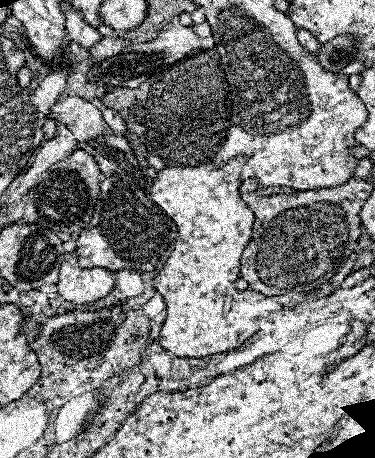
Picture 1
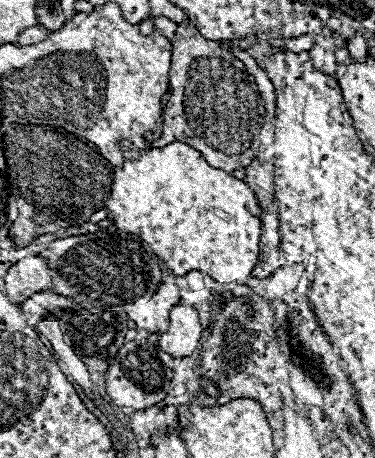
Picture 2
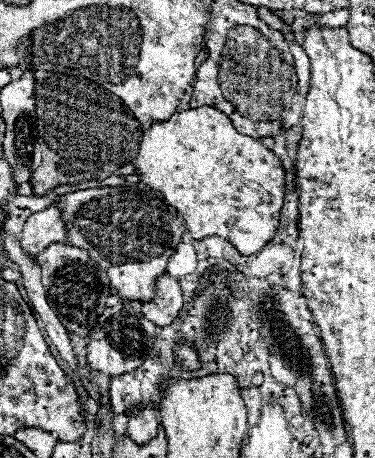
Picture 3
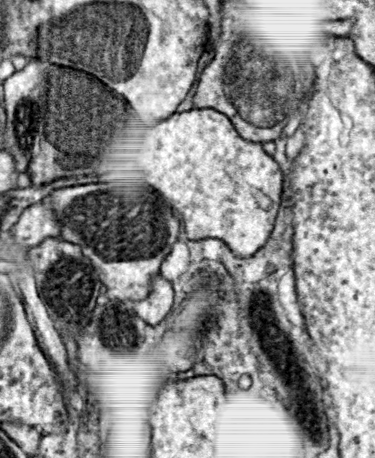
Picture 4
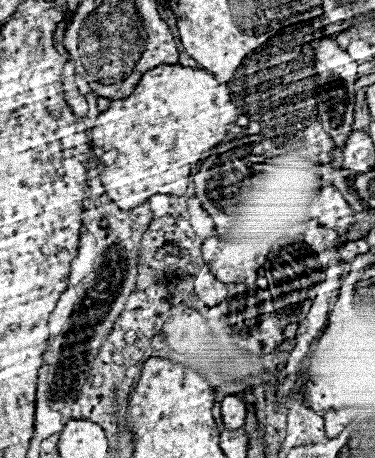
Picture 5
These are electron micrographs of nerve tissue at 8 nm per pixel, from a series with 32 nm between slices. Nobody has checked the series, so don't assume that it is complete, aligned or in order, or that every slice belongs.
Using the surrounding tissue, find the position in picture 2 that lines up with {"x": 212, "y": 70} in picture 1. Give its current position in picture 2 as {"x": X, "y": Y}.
{"x": 25, "y": 135}

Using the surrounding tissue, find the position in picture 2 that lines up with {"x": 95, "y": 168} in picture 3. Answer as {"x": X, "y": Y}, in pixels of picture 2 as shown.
{"x": 72, "y": 214}

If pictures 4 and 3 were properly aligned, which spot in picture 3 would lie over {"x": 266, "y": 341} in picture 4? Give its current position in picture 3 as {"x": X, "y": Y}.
{"x": 277, "y": 336}

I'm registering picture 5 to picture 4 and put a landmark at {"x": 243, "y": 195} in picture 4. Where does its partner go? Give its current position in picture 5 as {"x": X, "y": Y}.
{"x": 130, "y": 151}

